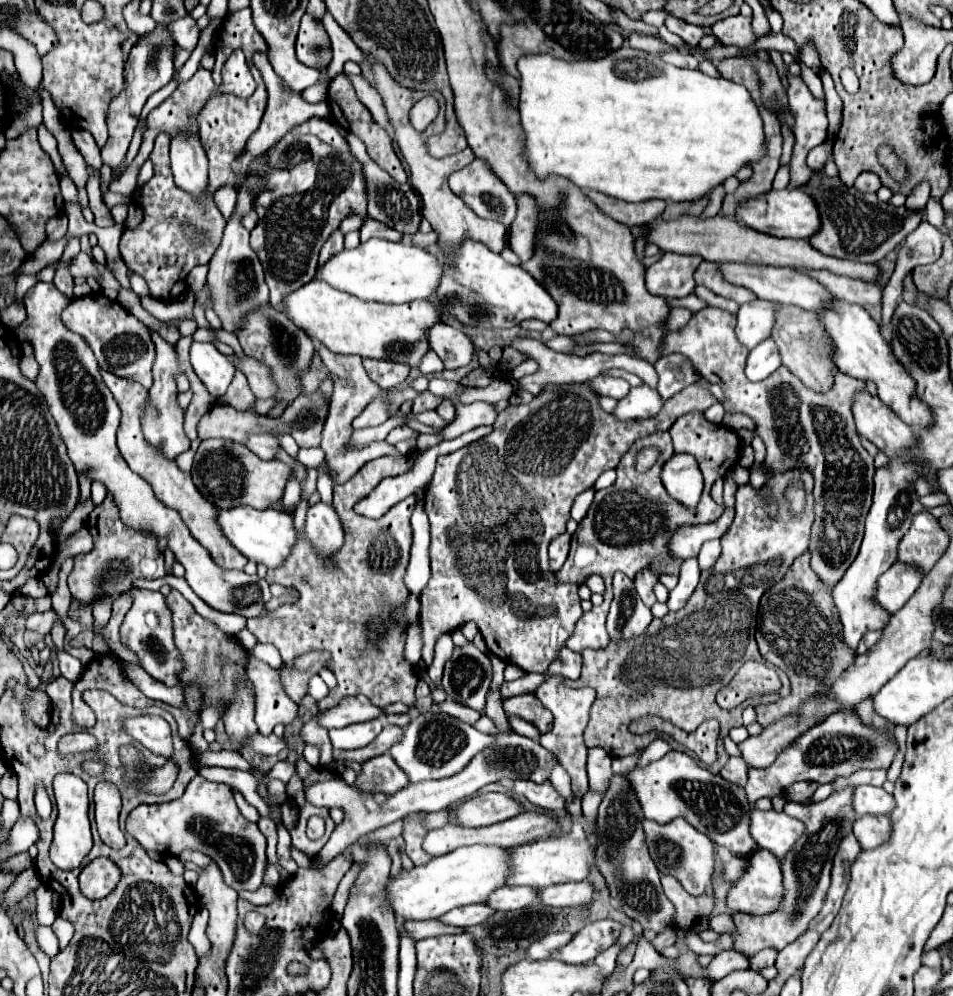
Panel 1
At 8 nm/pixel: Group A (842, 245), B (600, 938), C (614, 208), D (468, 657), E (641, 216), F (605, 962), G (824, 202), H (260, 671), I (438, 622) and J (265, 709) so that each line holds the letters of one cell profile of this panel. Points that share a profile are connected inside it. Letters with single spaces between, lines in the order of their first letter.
A G
B
C E
D
F
H J
I

